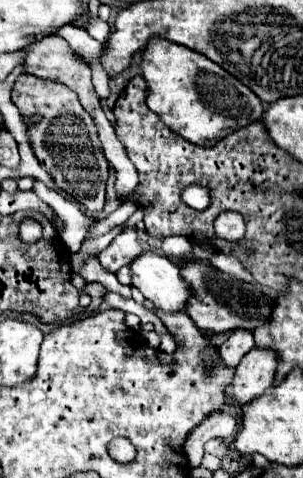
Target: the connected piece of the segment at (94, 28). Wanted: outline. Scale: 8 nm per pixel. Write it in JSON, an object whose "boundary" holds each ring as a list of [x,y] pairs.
{"boundary":[[[90,17],[88,25],[86,25],[86,31],[102,44],[105,44],[108,37],[110,37],[110,25],[106,21],[102,21],[102,19],[92,19]]]}

